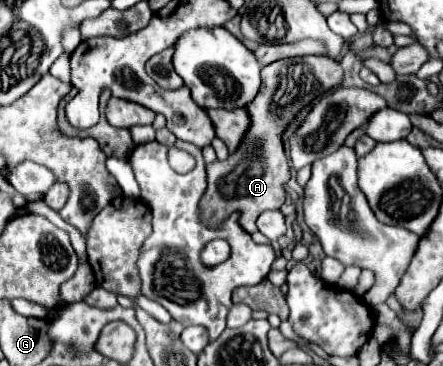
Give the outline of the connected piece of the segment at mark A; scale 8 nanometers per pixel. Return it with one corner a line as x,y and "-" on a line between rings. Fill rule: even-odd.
299,56
277,60
261,70
263,88
259,96
247,106
251,116
251,128
243,140
243,146
231,154
225,162
215,160
207,166
207,192
201,198
201,218
205,224
215,226
223,222
231,212
239,212
239,224
253,234
255,220
265,210
279,210
285,202
285,184
289,180
289,164
281,144
283,128
293,120
293,116
325,94
327,90
335,88
343,80
343,70
339,62
327,56
-
295,64
295,86
281,86
283,72

